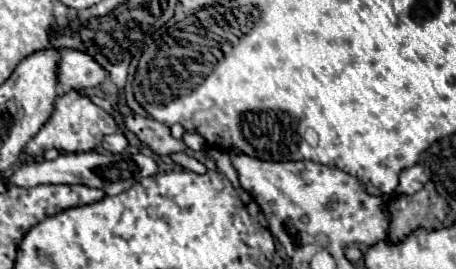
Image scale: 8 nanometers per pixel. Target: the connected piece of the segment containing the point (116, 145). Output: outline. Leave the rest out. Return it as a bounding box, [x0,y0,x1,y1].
[102,132,128,154]

